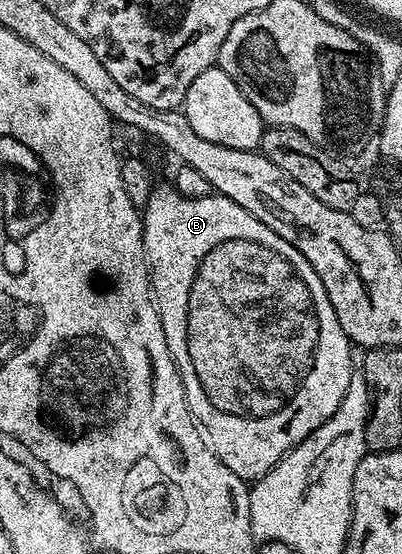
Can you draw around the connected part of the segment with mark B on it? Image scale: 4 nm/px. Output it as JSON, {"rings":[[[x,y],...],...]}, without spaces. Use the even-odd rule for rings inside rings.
{"rings":[[[157,185],[142,208],[142,221],[152,293],[156,308],[160,311],[166,344],[184,385],[188,410],[218,460],[222,460],[222,464],[226,464],[234,476],[251,484],[257,478],[266,476],[266,472],[270,472],[278,460],[286,457],[294,447],[302,444],[302,440],[306,440],[306,436],[322,428],[322,424],[326,424],[326,420],[338,412],[338,404],[342,404],[342,396],[346,396],[346,388],[350,388],[350,376],[354,369],[353,343],[349,342],[346,332],[342,332],[342,324],[338,324],[338,316],[334,316],[330,296],[326,296],[326,288],[322,288],[322,280],[318,272],[310,268],[306,256],[302,256],[294,244],[282,240],[278,232],[262,224],[262,220],[246,212],[246,208],[234,204],[234,200],[215,192],[204,198],[184,198],[171,185]],[[220,238],[260,238],[260,242],[276,246],[280,254],[288,254],[288,258],[296,262],[296,270],[308,278],[308,286],[312,286],[312,294],[316,294],[316,306],[320,306],[320,350],[316,350],[316,370],[308,374],[308,382],[304,382],[304,390],[296,394],[296,402],[292,402],[288,410],[280,410],[276,418],[264,418],[264,422],[244,422],[244,418],[216,414],[216,410],[204,402],[204,394],[200,394],[200,386],[196,386],[196,374],[192,374],[192,366],[188,366],[188,354],[184,354],[184,302],[188,302],[188,282],[192,282],[192,270],[196,270],[200,254],[204,254],[208,246],[216,246]]]}

